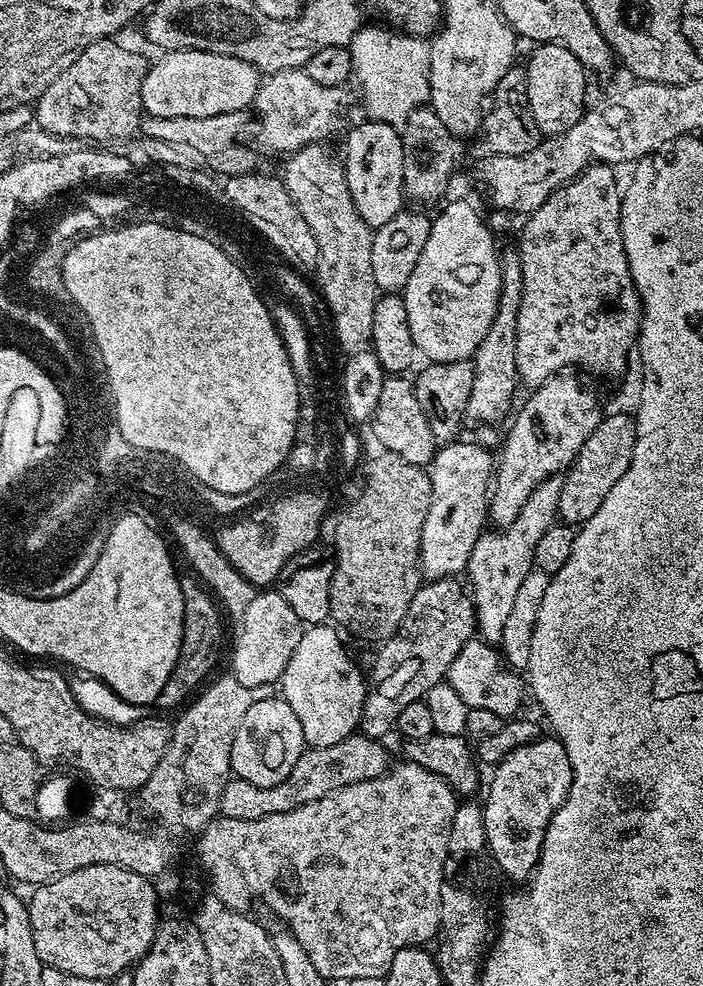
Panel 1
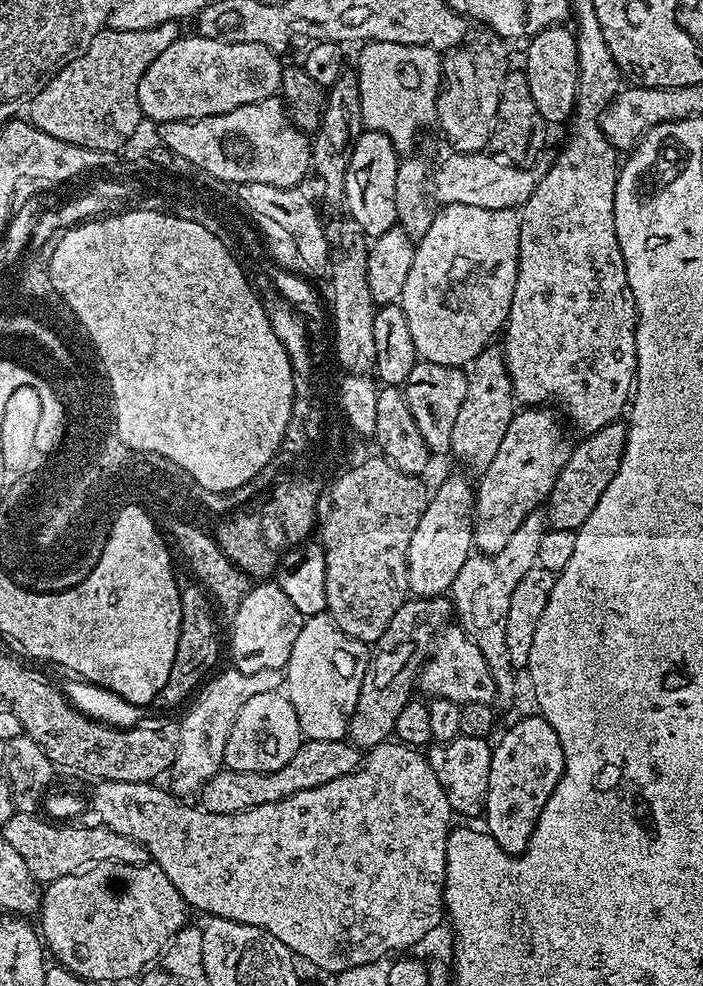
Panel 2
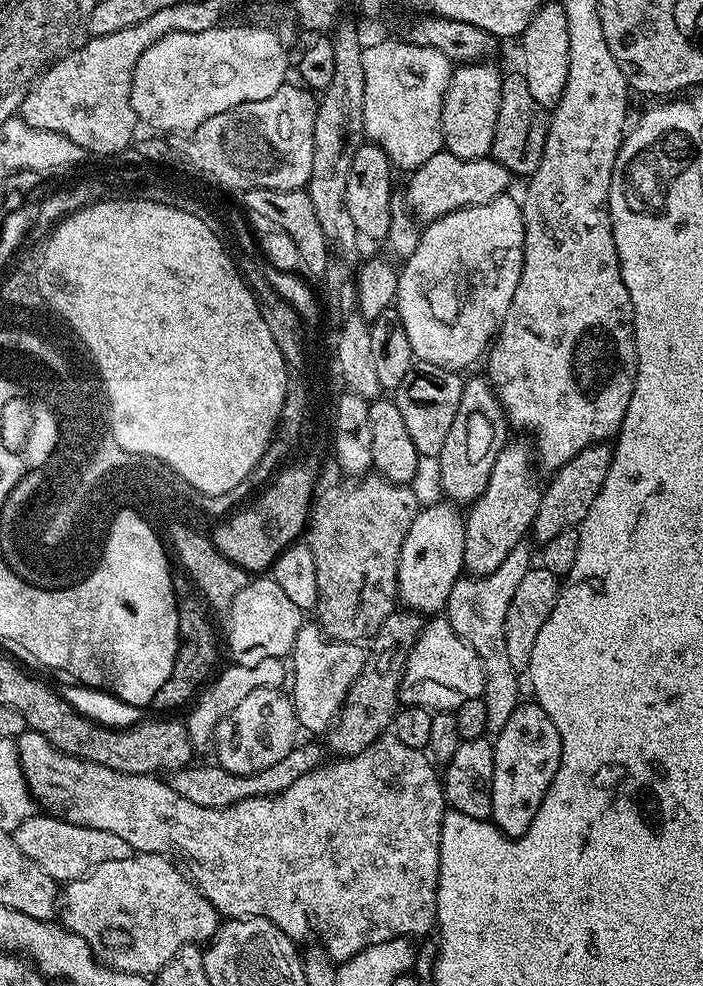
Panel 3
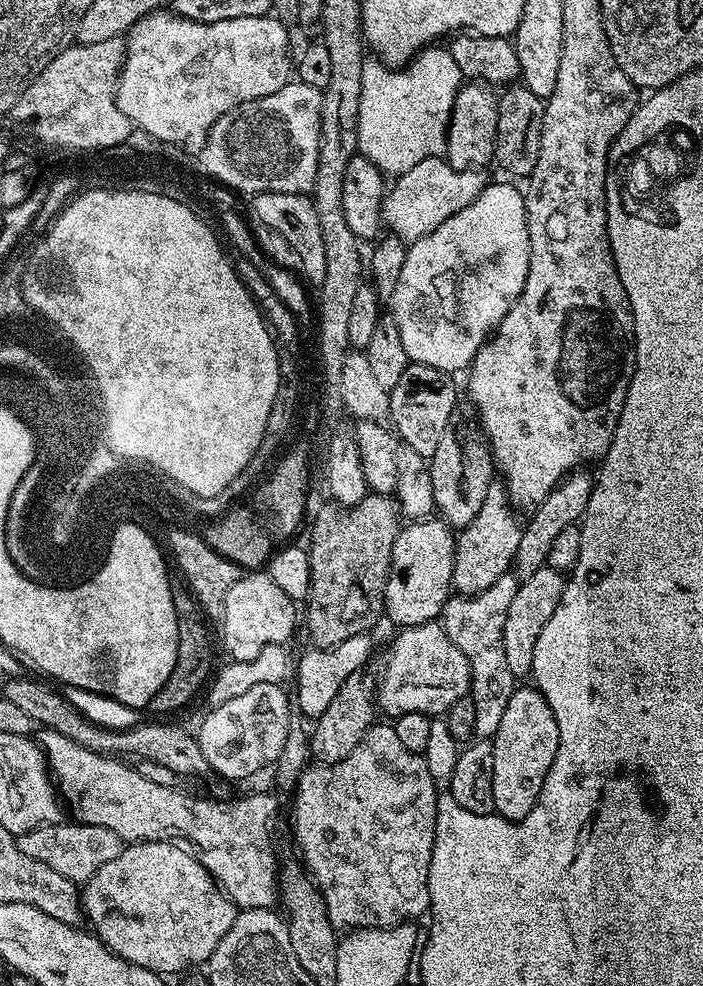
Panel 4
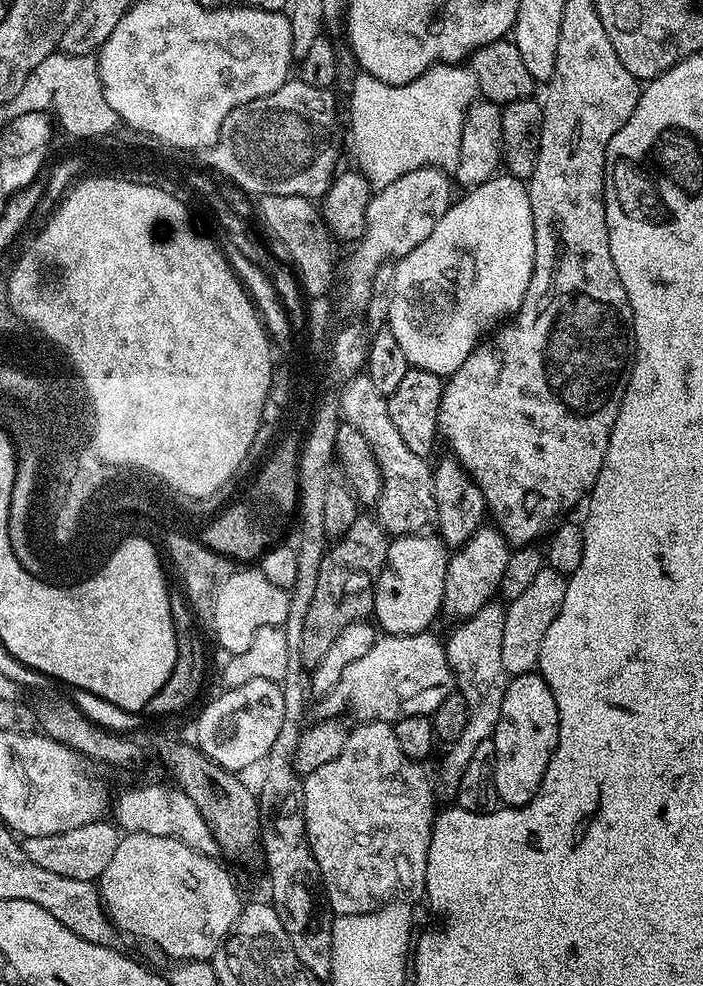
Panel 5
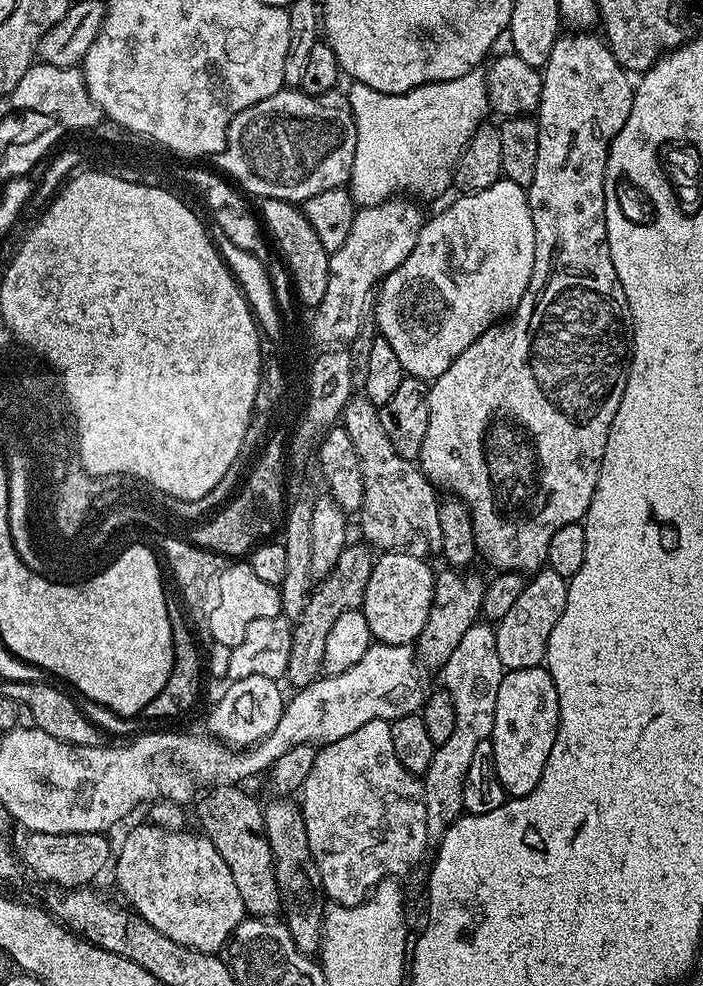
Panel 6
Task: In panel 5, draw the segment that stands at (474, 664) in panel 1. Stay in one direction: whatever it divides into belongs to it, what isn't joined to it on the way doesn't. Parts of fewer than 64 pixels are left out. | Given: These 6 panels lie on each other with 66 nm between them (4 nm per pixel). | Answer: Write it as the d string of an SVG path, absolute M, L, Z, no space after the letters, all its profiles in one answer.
M431 631L409 636L377 635L374 646L370 646L358 662L350 662L350 666L342 670L342 678L338 678L332 691L319 701L319 715L336 718L348 708L349 714L357 716L355 719L360 722L395 722L411 716L431 716L442 706L442 698L454 691L445 641L432 635Z

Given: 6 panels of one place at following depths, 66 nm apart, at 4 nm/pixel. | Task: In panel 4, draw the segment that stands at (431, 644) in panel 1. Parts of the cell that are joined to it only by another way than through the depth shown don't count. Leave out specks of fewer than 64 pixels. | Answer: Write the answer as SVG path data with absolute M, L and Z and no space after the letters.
M363 671L350 674L350 678L346 678L346 682L342 682L342 690L338 690L338 694L334 694L334 702L330 702L319 713L320 716L316 720L316 725L311 725L310 735L308 737L308 750L313 761L322 764L333 764L334 762L342 762L342 758L346 758L354 750L354 746L358 746L358 742L362 742L364 735L369 732L373 724L378 720L378 680L375 675L364 676Z

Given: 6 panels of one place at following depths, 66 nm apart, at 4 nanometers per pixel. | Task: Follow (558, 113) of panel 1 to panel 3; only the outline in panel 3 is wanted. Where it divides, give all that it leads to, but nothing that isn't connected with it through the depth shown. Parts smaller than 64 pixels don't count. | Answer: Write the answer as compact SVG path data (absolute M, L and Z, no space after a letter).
M546 2L536 11L530 26L526 26L518 44L524 51L522 71L534 102L546 110L555 108L566 90L566 74L570 74L570 30L566 26L566 10L559 2Z

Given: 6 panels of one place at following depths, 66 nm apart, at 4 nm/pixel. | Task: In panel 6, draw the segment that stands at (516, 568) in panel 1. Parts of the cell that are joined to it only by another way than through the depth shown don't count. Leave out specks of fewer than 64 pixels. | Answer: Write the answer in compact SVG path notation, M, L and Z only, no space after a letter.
M488 622L472 624L462 642L454 646L454 654L446 658L442 688L454 698L454 734L450 734L448 741L437 744L430 766L422 774L429 837L443 836L464 812L462 790L466 770L470 770L470 758L474 758L478 742L489 739L494 730L494 706L498 706L498 686L502 686L505 671L498 658L495 627Z

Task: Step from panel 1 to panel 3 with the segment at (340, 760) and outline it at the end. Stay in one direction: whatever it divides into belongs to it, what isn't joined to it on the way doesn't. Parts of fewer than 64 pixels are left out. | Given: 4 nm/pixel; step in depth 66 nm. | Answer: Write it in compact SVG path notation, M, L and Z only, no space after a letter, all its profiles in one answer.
M297 743L296 747L290 750L290 754L286 754L286 758L282 758L282 762L278 762L274 766L266 766L266 770L258 770L254 774L245 776L234 774L215 762L181 766L167 773L166 782L182 798L186 798L186 802L194 802L194 806L225 808L250 798L277 796L279 792L285 792L287 788L294 786L294 782L298 782L298 778L302 778L304 774L310 774L325 763L326 752L321 745L320 748L316 744Z

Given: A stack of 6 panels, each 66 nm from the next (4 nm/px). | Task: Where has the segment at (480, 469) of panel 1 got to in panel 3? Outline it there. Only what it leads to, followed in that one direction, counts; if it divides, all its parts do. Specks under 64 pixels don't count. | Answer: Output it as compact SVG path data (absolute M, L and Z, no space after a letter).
M451 502L421 507L416 513L402 554L398 558L398 600L405 609L421 614L436 614L447 605L450 590L464 572L466 546L465 517L461 509Z

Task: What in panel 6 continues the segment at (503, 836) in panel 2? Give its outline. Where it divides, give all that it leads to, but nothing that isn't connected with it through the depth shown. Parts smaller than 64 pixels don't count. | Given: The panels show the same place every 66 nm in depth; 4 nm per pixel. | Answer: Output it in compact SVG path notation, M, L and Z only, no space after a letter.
M547 667L505 671L502 686L498 686L498 706L494 706L494 730L490 739L494 750L494 770L498 770L498 782L502 782L509 797L525 796L538 786L538 778L542 778L542 770L546 770L546 758L550 758L550 750L554 750L559 725L558 690L554 690L554 678Z

